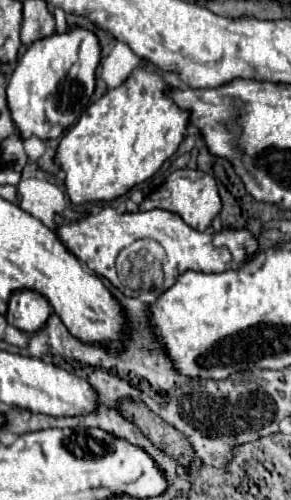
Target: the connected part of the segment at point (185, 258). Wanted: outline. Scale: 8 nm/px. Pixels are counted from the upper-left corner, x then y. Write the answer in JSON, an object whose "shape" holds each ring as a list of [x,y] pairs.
{"shape":[[[105,206],[97,214],[87,214],[81,220],[57,226],[55,234],[77,260],[81,260],[95,274],[107,278],[117,288],[119,288],[119,278],[115,270],[115,258],[125,246],[133,244],[137,238],[155,238],[165,248],[167,254],[167,262],[163,266],[165,288],[171,288],[177,282],[177,276],[181,276],[181,272],[195,270],[207,274],[221,274],[231,268],[239,268],[245,254],[257,252],[257,242],[247,230],[227,230],[219,234],[197,232],[189,228],[181,220],[181,216],[167,210],[119,214],[111,206]]]}

